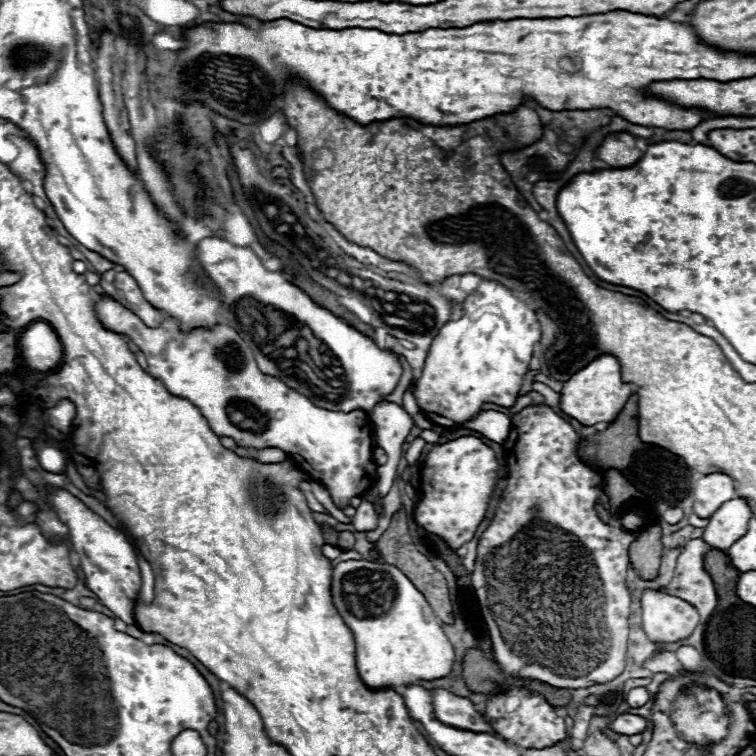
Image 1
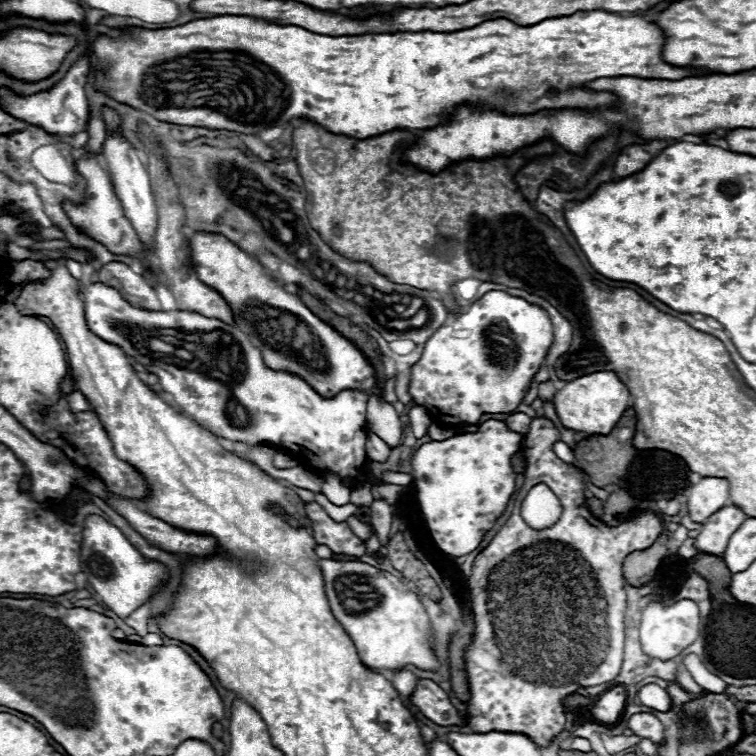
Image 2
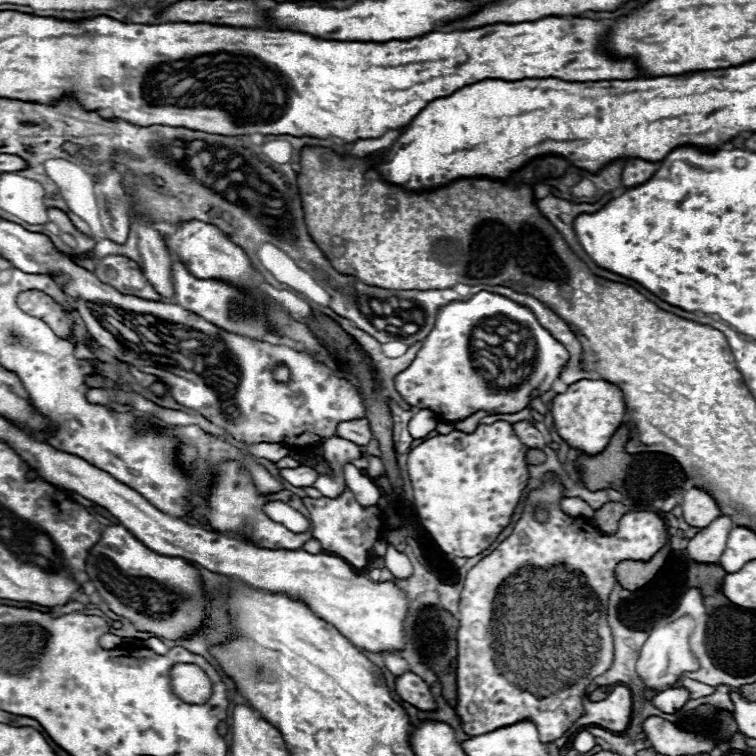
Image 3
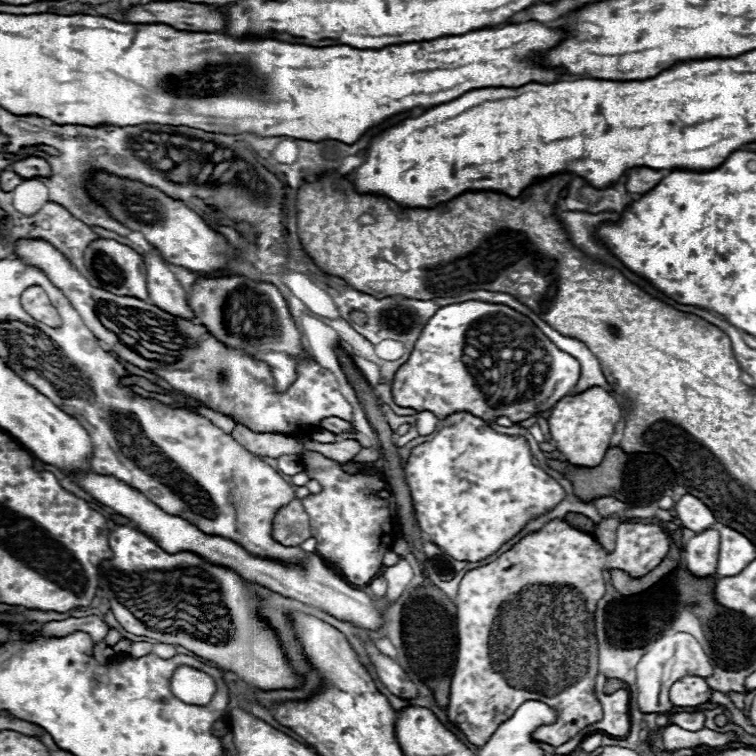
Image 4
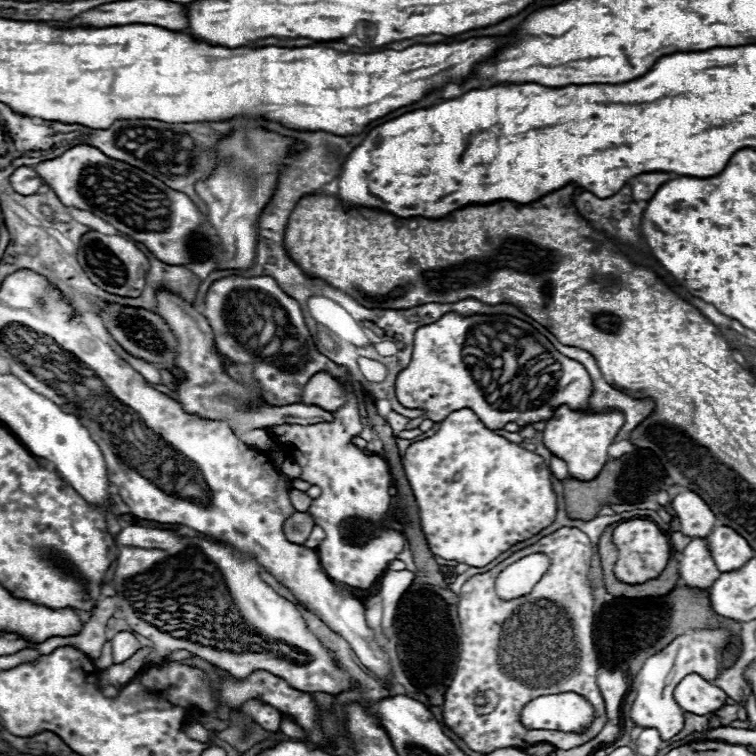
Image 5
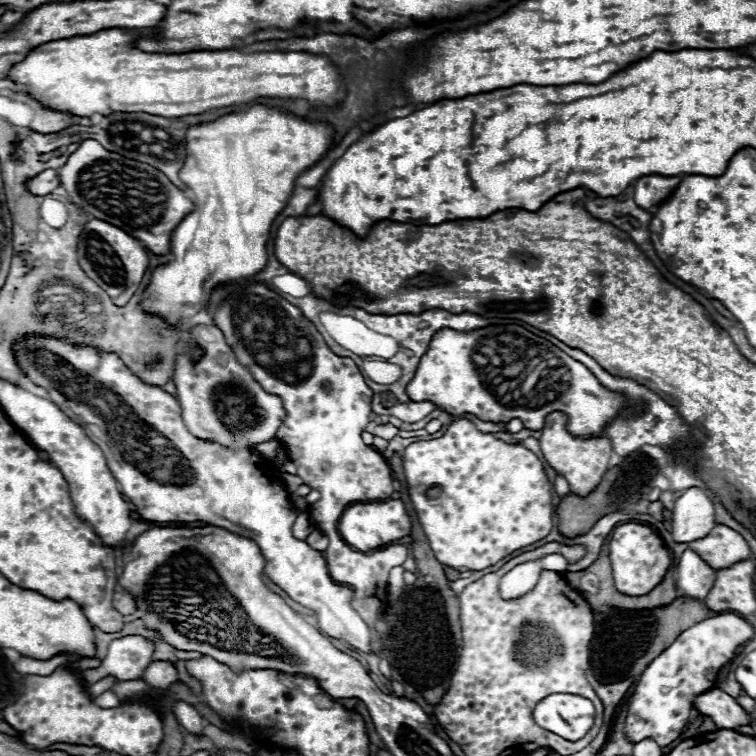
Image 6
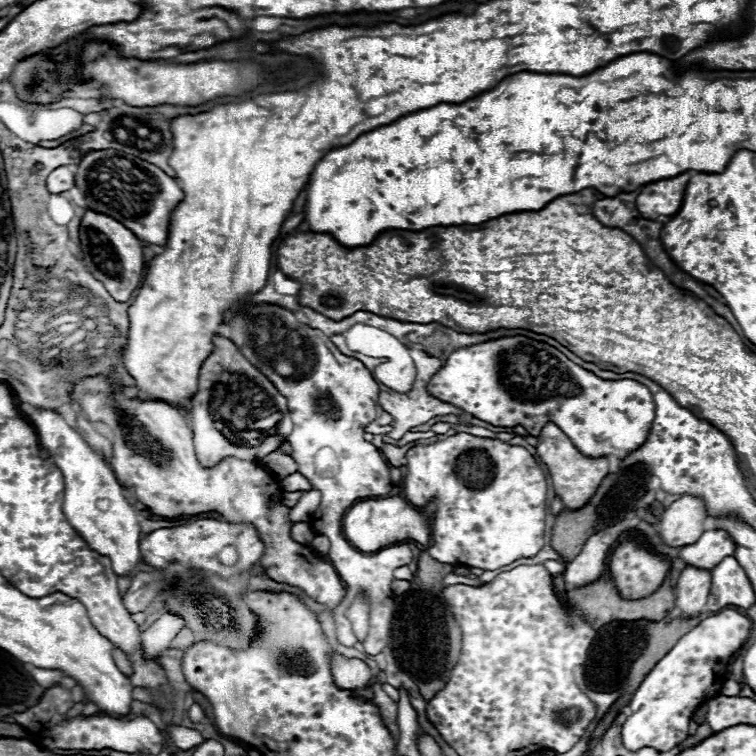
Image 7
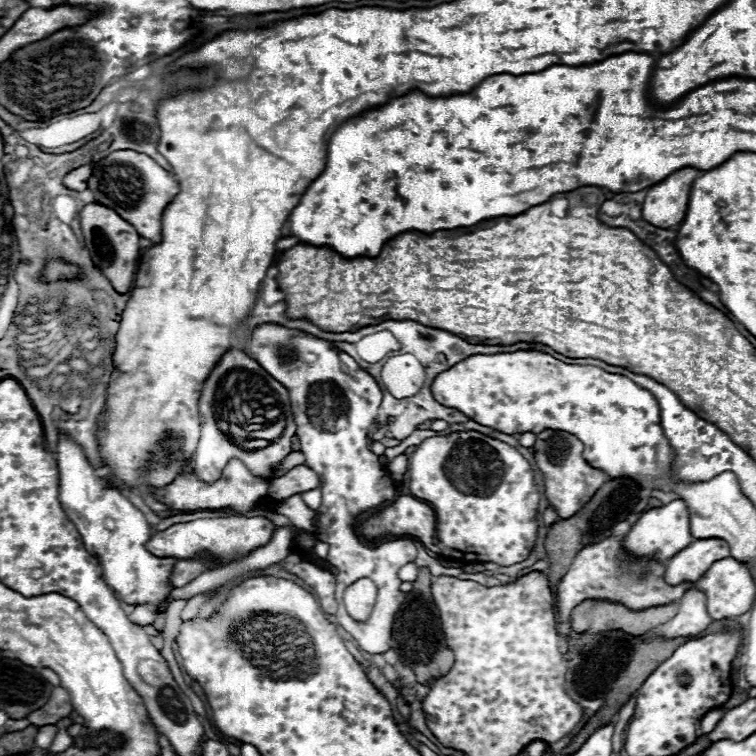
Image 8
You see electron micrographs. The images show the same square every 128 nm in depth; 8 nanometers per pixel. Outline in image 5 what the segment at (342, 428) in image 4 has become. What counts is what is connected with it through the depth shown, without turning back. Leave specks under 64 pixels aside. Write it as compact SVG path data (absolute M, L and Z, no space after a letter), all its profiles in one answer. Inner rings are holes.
M162 288L156 292L158 300L158 314L170 324L174 334L180 340L180 356L178 366L186 372L188 380L184 384L178 384L178 398L186 412L198 414L200 418L214 418L214 420L226 420L232 430L254 430L254 428L266 428L266 426L280 426L280 424L300 424L310 426L316 422L332 422L332 414L318 408L318 406L304 406L304 404L288 404L288 406L270 406L264 402L262 410L256 412L240 412L240 406L244 408L250 400L250 390L232 380L222 366L222 356L218 354L214 346L214 332L208 324L208 320L196 312L194 306L190 306L186 300L182 300L178 294L172 294L170 290Z

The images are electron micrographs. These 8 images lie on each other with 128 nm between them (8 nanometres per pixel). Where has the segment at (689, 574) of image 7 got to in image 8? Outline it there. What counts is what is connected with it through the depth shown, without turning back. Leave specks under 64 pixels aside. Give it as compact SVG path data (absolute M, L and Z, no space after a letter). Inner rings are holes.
M692 586L680 598L678 614L672 620L660 624L654 632L664 638L698 636L708 628L710 622L712 622L712 618L706 612L706 594Z

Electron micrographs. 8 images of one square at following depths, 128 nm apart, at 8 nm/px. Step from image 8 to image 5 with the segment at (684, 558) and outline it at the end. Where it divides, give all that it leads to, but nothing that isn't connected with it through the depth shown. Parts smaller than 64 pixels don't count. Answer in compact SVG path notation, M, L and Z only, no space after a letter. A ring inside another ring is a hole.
M728 526L714 528L708 536L708 544L720 572L738 570L740 566L744 566L744 562L748 562L748 558L754 556L754 550L746 542L746 538L742 538Z

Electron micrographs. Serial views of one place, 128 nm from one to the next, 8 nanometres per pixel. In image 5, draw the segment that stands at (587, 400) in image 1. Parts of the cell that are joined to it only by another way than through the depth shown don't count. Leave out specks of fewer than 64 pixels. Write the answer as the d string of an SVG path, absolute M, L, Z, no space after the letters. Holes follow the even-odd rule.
M568 406L556 408L554 416L546 422L544 444L546 448L568 464L568 472L578 480L592 480L608 460L608 446L614 442L618 430L624 424L624 414L618 410L604 412L584 412L570 410Z

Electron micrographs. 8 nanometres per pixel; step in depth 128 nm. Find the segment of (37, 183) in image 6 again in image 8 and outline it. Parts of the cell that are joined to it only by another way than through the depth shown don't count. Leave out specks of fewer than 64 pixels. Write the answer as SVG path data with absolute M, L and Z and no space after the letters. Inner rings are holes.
M80 166L80 168L74 168L70 170L64 178L62 178L62 184L70 190L76 190L76 192L82 192L86 190L86 180L90 178L92 174L92 168L90 166Z

